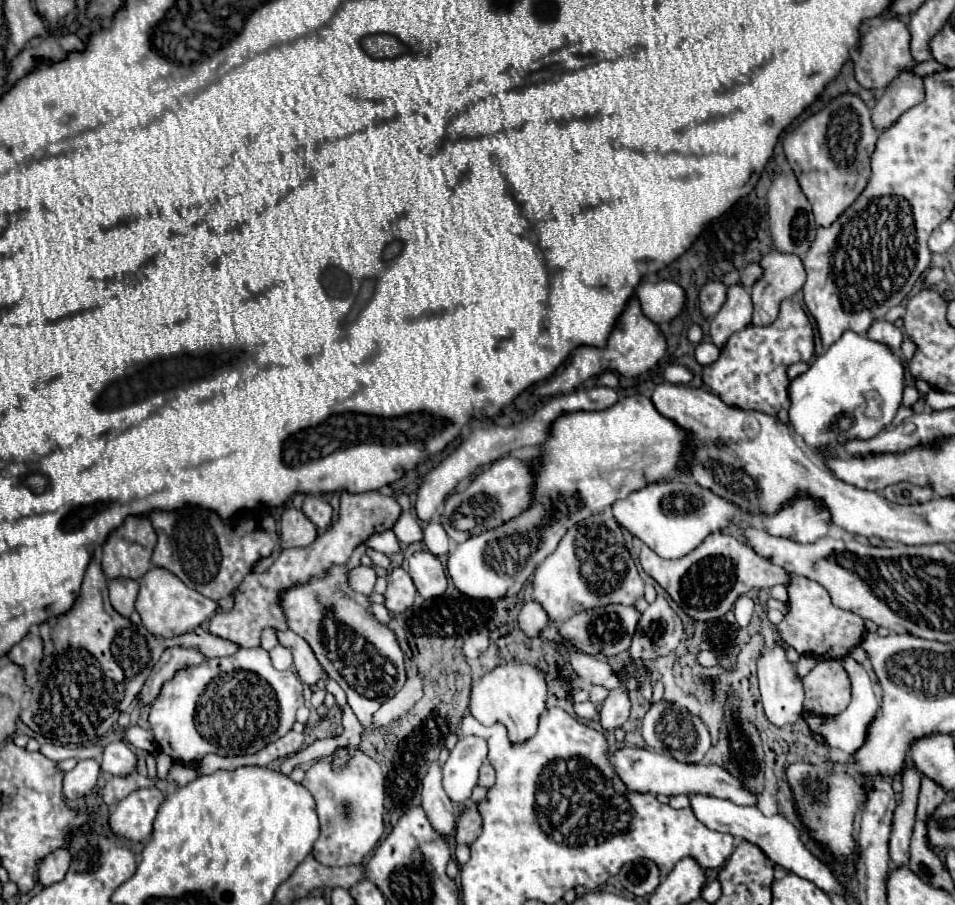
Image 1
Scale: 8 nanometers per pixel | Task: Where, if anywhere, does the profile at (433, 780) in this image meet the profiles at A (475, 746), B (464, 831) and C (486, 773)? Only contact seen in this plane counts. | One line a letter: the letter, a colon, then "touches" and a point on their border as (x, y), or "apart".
A: touches (443, 787)
B: touches (454, 826)
C: apart

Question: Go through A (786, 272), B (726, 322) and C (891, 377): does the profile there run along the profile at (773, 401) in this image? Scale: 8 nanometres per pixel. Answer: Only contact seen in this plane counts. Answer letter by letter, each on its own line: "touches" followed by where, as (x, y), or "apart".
A: touches (777, 315)
B: touches (733, 333)
C: touches (788, 392)

